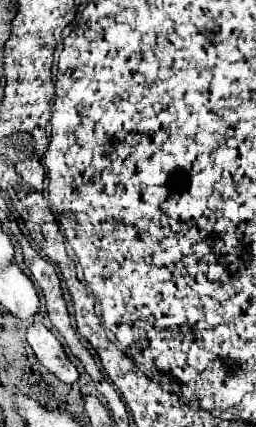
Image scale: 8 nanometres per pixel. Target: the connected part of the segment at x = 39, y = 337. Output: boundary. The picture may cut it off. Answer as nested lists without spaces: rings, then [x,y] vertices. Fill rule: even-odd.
[[[33,324],[29,330],[31,332],[27,332],[27,342],[33,348],[37,360],[49,372],[53,372],[61,382],[73,384],[79,378],[79,372],[67,358],[65,350],[63,350],[61,342],[55,338],[55,334],[51,334],[43,324]]]

